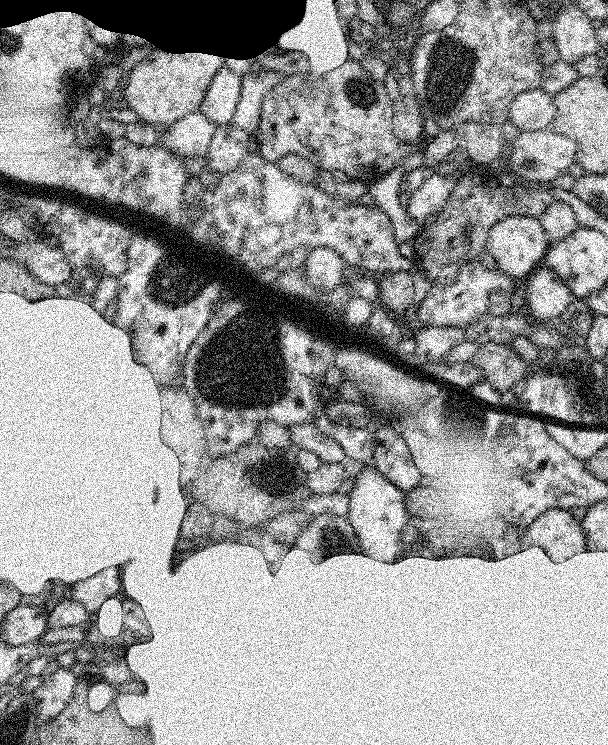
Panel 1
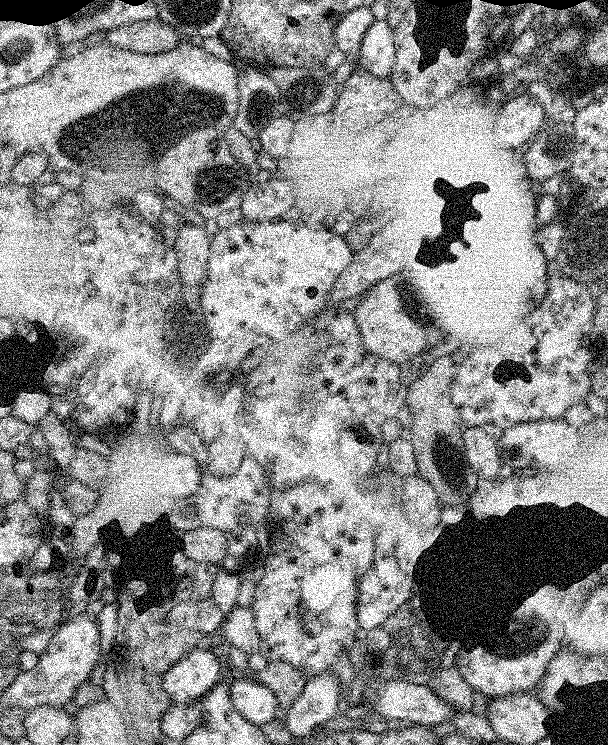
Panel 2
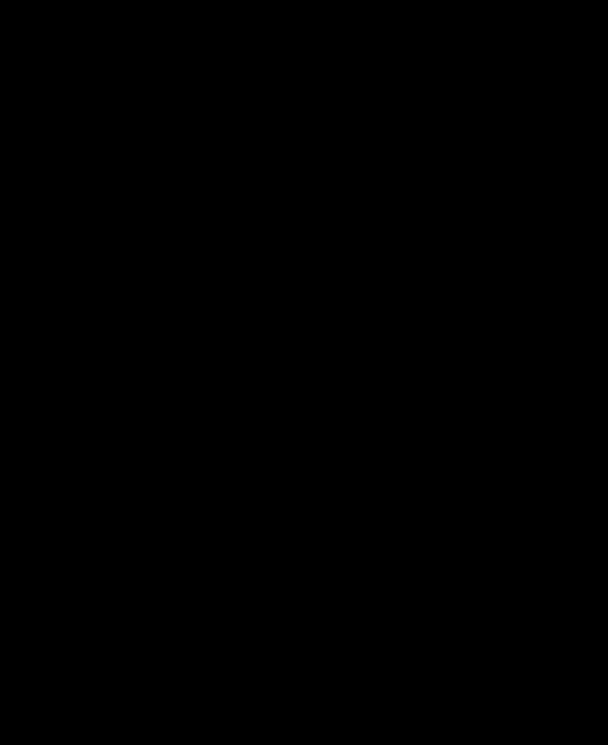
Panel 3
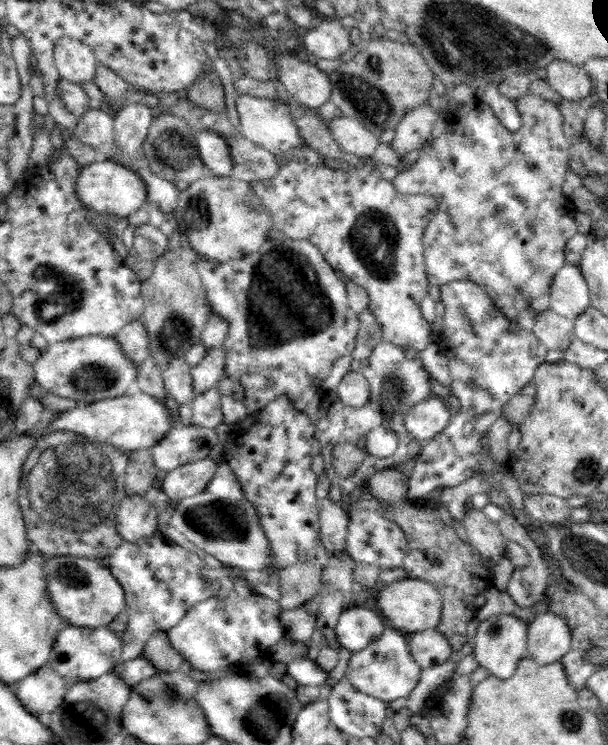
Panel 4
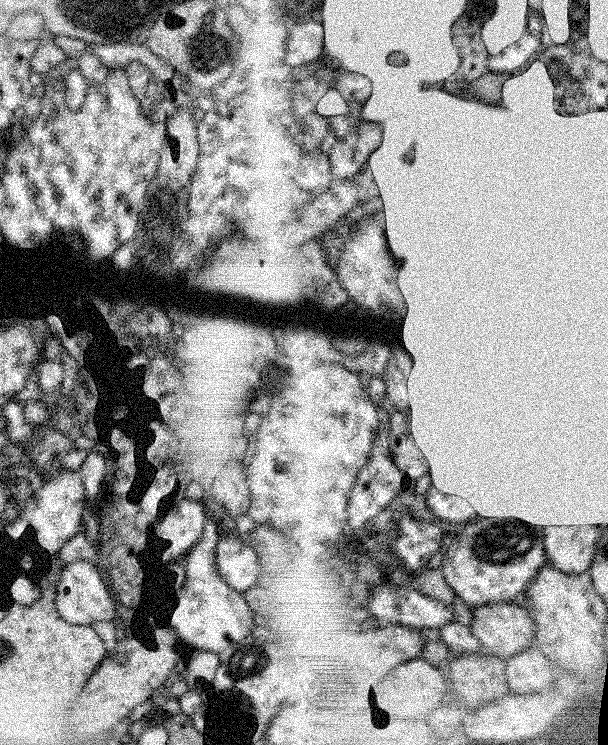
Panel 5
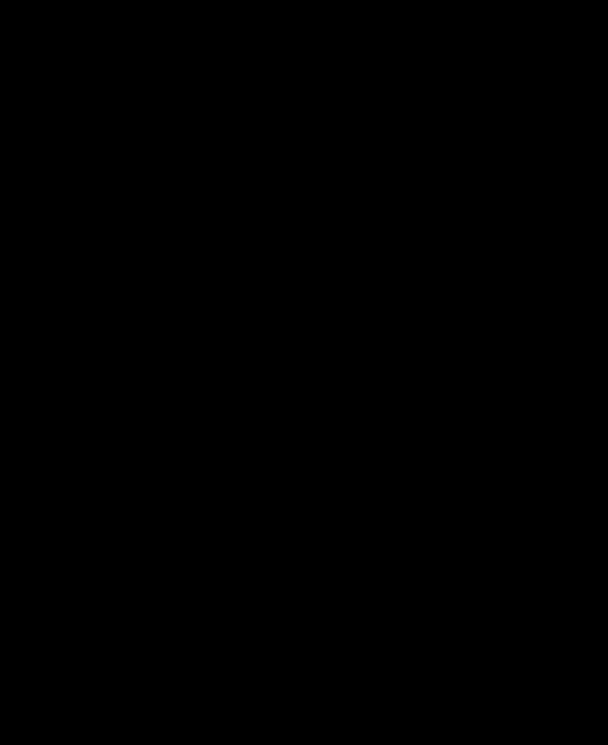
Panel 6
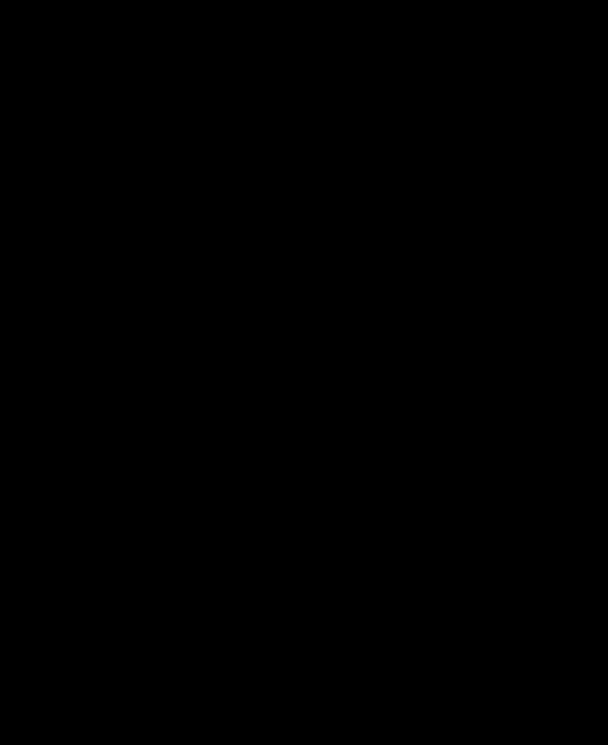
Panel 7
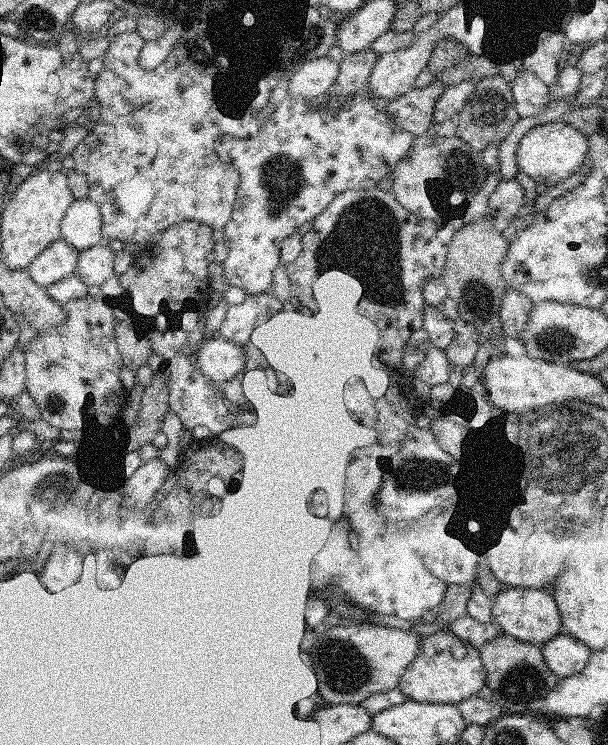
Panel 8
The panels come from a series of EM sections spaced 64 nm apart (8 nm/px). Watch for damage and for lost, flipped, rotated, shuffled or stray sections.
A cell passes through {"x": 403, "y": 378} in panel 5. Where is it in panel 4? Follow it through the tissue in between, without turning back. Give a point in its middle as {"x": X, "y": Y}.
{"x": 178, "y": 379}

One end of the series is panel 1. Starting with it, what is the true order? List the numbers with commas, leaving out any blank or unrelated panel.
1, 4, 8, 2, 5

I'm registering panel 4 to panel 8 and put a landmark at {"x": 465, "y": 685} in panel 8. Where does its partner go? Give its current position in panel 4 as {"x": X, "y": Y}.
{"x": 138, "y": 729}

